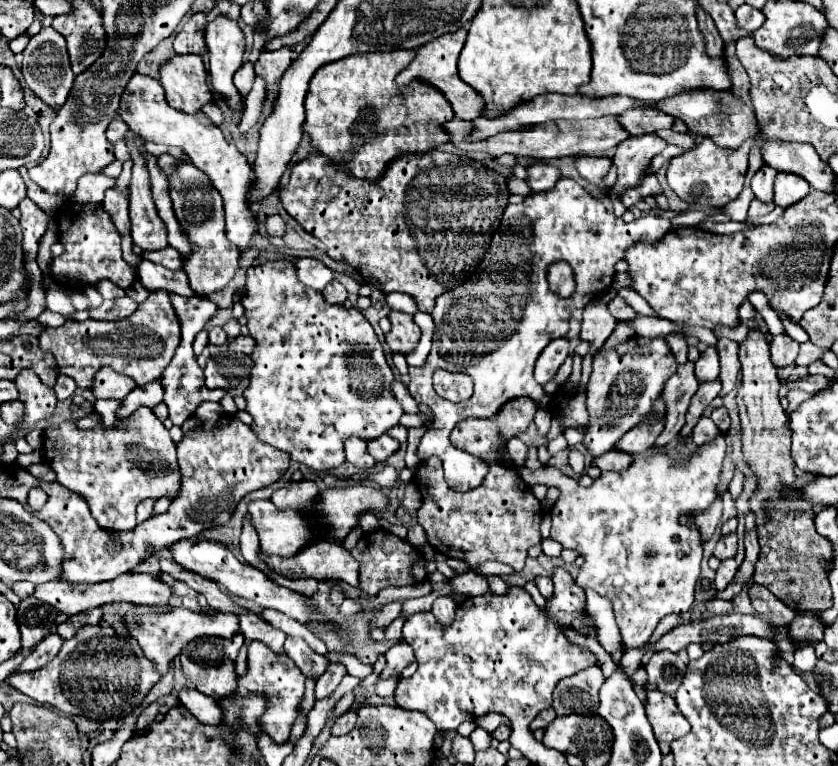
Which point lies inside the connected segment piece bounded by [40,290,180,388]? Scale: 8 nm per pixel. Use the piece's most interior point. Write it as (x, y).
(153, 332)

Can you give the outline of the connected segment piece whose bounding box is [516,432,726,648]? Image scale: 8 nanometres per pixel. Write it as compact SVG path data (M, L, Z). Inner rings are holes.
M720 432L712 442L698 446L698 450L684 462L676 462L666 452L656 452L652 456L634 456L634 462L628 470L602 472L588 488L582 488L574 478L566 476L560 468L548 464L538 470L516 466L520 478L528 486L544 484L544 486L556 486L560 490L560 496L550 512L552 516L550 536L564 548L572 548L580 556L584 556L586 562L582 564L576 582L582 588L590 588L612 602L616 622L626 646L638 648L644 642L648 642L656 624L666 614L670 612L684 614L690 610L694 602L696 582L700 578L704 542L692 518L688 526L682 526L680 518L692 516L694 512L702 512L716 502L724 456L726 456L726 434Z

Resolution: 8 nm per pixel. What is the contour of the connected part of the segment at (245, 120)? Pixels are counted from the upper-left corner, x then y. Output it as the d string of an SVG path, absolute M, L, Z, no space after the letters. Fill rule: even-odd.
M256 78L254 88L250 90L250 94L246 96L246 112L242 116L239 123L240 132L245 135L250 128L256 126L260 114L262 114L262 106L264 106L264 98L266 98L266 86L260 82L260 78Z

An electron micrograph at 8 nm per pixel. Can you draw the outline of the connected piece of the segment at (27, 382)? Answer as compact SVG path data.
M32 368L20 370L14 382L20 392L20 400L26 404L26 412L22 420L24 424L34 424L54 412L58 402L54 388L46 386Z

